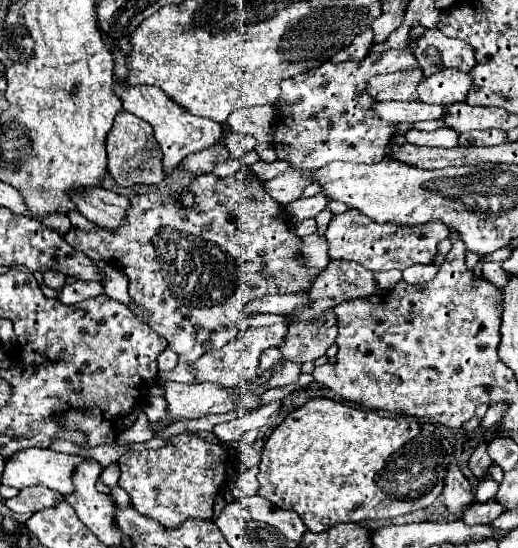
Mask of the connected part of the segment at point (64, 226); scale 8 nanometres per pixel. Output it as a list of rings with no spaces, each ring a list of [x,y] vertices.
[[[49,214],[49,216],[39,218],[39,220],[41,220],[47,228],[57,230],[61,236],[63,236],[63,234],[67,234],[67,232],[69,232],[69,228],[71,228],[69,218],[67,218],[67,216],[61,216],[61,214]]]

